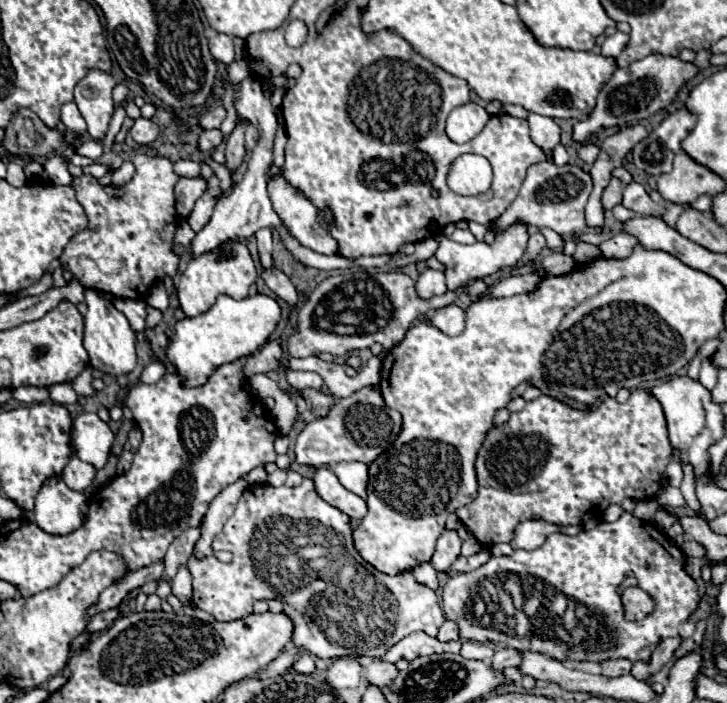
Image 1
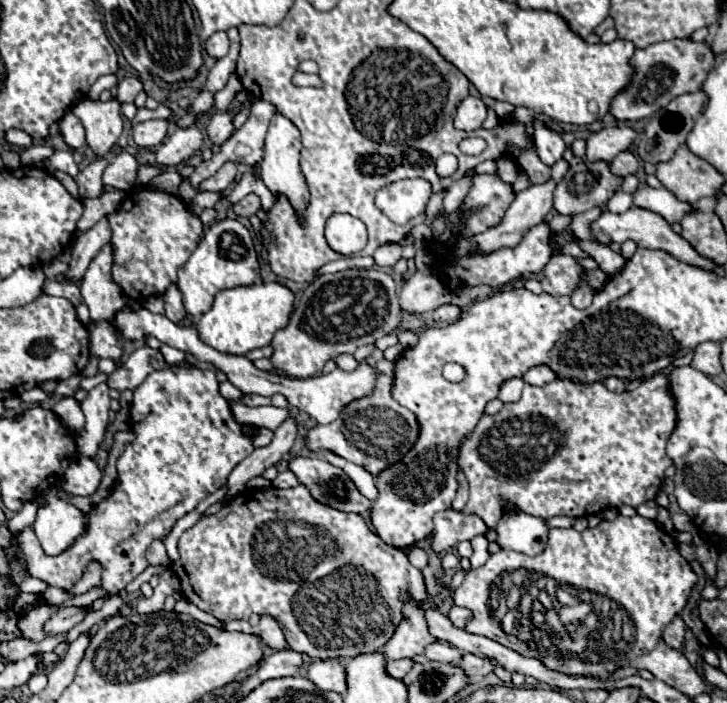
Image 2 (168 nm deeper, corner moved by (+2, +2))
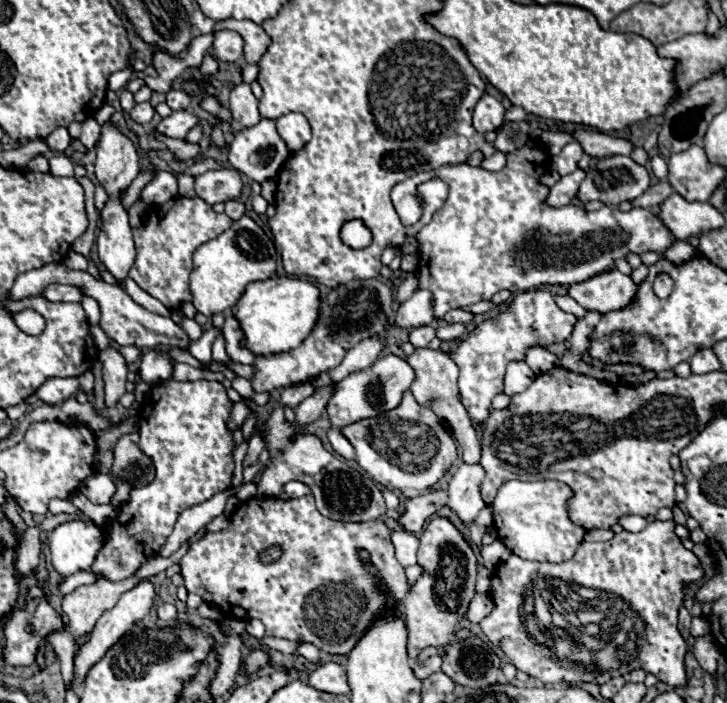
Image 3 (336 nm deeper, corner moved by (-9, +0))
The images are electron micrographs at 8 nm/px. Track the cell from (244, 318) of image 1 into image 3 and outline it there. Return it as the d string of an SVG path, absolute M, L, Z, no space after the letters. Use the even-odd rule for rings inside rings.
M274 276L262 282L248 284L234 306L234 318L238 320L240 332L244 334L244 348L254 352L256 356L268 356L296 348L314 328L318 306L318 288L308 280Z

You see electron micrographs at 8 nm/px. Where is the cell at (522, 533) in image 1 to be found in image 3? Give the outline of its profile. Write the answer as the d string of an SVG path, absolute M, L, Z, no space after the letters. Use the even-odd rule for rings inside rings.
M512 480L500 486L498 496L492 504L494 526L498 528L498 538L516 556L538 562L564 562L574 556L576 546L582 542L586 530L576 526L566 512L566 500L572 490L556 480L542 482L520 482Z

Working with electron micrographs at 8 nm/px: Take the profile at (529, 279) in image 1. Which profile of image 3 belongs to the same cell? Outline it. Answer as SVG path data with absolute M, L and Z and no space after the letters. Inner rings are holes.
M554 296L554 302L556 302L562 310L572 312L572 314L576 314L578 318L582 318L582 316L586 314L586 310L580 308L580 304L576 304L576 300L572 300L572 298L568 298L568 296Z

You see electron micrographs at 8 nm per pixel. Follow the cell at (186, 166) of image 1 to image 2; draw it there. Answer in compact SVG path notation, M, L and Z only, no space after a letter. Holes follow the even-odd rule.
M141 164L139 166L139 176L137 176L137 184L147 184L153 176L161 174L161 168L157 166L147 166L147 164Z

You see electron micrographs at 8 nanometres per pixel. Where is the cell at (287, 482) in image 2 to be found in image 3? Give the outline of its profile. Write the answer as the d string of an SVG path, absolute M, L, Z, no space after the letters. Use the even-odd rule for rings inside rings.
M292 480L292 482L284 484L282 492L284 492L284 498L300 498L300 496L310 494L310 488L306 484L300 484L298 480Z

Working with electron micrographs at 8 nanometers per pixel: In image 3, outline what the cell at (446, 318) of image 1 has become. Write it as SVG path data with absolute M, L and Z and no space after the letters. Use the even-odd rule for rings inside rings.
M450 310L446 316L444 316L444 320L448 322L448 324L452 324L452 322L460 322L460 324L468 324L468 322L472 322L472 314L468 314L468 312L464 312L464 310Z

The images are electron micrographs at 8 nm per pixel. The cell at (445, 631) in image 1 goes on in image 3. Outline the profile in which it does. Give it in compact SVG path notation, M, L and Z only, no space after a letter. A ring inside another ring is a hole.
M476 594L472 598L472 604L468 606L468 614L466 616L468 616L468 620L472 624L478 624L482 618L486 618L492 612L492 608L494 608L494 602L492 602L490 594Z

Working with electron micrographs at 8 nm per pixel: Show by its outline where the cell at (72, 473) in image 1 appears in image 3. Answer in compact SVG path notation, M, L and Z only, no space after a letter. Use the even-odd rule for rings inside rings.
M96 472L96 474L88 476L88 480L84 480L80 492L94 504L108 504L112 494L116 492L116 486L114 486L110 474Z

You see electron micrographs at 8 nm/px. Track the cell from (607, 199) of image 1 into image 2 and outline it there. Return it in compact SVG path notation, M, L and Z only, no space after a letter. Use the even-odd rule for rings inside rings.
M623 150L623 152L619 152L619 154L613 158L611 166L613 166L613 172L615 172L615 174L621 174L621 178L625 178L625 176L629 176L629 174L635 174L635 170L637 170L637 166L639 166L639 160L637 160L629 150Z

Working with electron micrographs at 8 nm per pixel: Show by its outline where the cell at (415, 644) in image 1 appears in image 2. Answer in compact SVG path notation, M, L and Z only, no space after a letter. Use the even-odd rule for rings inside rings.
M407 600L403 604L403 620L395 628L395 634L383 646L383 652L389 660L399 658L413 658L423 654L425 646L437 642L429 630L425 620L425 610L419 606L417 600Z

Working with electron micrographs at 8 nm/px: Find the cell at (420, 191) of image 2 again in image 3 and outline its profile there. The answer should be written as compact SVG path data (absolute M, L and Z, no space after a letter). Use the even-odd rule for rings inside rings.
M526 144L518 152L508 154L508 162L500 172L488 172L484 168L474 168L468 164L442 166L438 170L420 172L392 188L392 194L390 194L392 204L402 224L410 226L422 216L422 203L417 193L418 186L426 180L432 180L434 176L438 176L450 186L450 196L444 208L440 208L434 214L432 222L424 226L416 236L420 242L422 258L424 258L420 260L420 268L418 268L420 270L418 286L428 288L434 294L434 316L436 318L442 318L452 308L470 306L480 300L490 300L500 290L524 292L524 290L532 290L544 284L564 284L564 286L576 284L598 272L612 268L612 262L616 258L626 258L628 252L642 254L646 250L652 250L652 252L662 254L666 248L670 248L676 242L672 232L664 228L664 222L648 208L632 208L630 212L622 212L616 206L602 206L596 212L586 212L580 206L564 206L560 212L558 208L546 206L544 198L546 198L548 188L538 182L542 172L546 171L546 162L549 162L549 157L544 148L540 148L538 144ZM496 186L500 188L496 190ZM530 232L538 232L538 236L526 240ZM506 238L508 238L508 248L506 248ZM518 250L526 254L526 260L518 258Z

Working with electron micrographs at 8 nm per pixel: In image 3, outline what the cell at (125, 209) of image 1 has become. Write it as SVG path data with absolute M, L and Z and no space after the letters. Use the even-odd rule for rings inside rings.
M176 196L174 200L168 200L156 208L150 210L150 218L138 226L132 228L134 234L134 244L136 244L136 262L132 264L128 276L142 288L146 290L150 296L158 298L166 308L170 310L180 310L180 306L184 302L190 300L190 288L188 288L188 276L192 272L192 256L196 252L198 246L202 246L208 240L214 240L216 236L220 236L224 230L228 230L232 224L232 220L226 214L216 214L212 210L210 204L206 204L200 198L184 198L184 196Z

